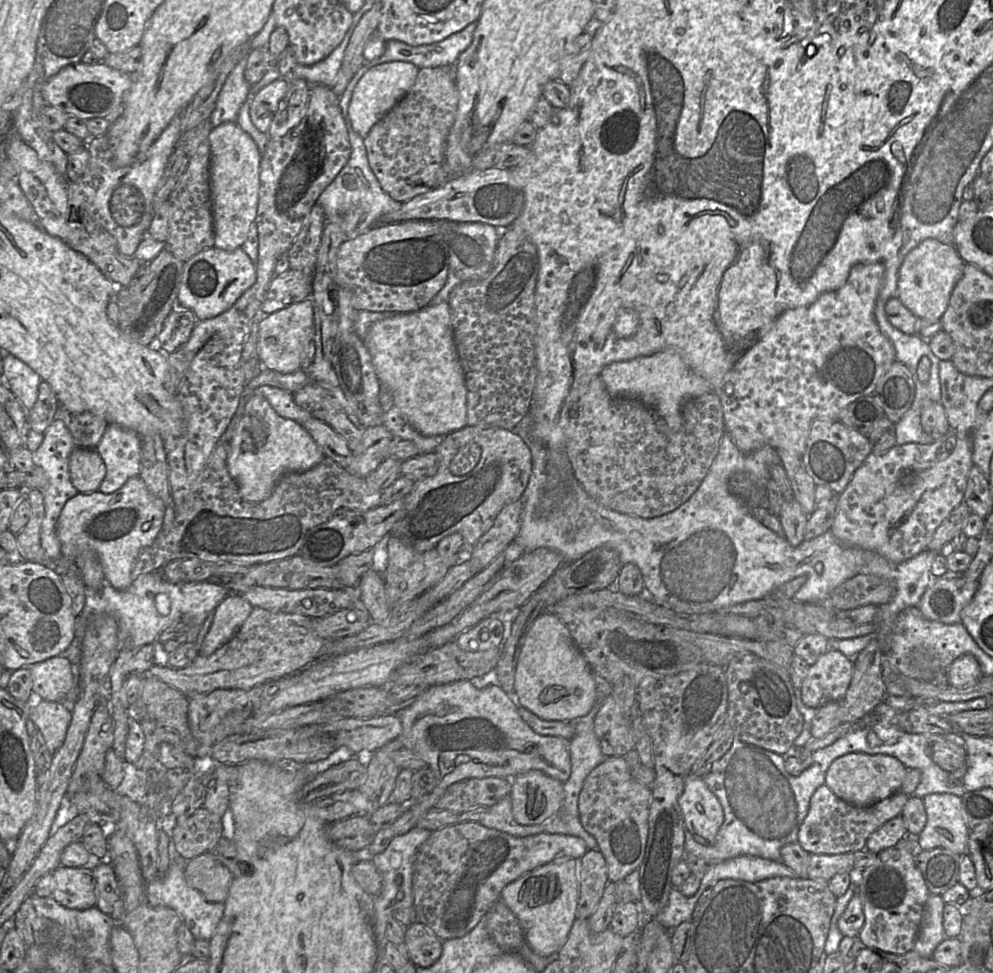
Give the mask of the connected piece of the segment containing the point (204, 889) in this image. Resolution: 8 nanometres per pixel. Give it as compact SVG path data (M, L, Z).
M210 851L188 860L184 877L190 887L212 903L225 902L233 880L230 870Z

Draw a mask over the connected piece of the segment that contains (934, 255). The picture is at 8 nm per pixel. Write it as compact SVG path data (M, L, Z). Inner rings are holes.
M933 238L925 239L912 249L901 263L896 297L917 318L940 320L948 307L955 285L963 276L965 264L954 246Z

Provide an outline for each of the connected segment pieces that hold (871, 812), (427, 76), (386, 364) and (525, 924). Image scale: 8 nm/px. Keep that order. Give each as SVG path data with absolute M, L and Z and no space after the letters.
M825 784L816 789L803 820L797 842L810 854L843 854L865 850L868 838L889 820L900 815L909 795L901 790L871 806L856 807L836 796Z
M451 67L419 68L410 91L369 131L364 145L382 189L395 201L408 200L457 178L443 168L445 143L453 126L459 93Z
M448 302L428 305L414 312L389 314L370 326L363 342L382 387L392 394L393 404L416 430L426 436L447 436L467 425L466 380L454 341Z
M578 859L554 860L523 874L501 892L500 900L518 919L526 942L540 956L557 954L567 941L578 906L578 868Z

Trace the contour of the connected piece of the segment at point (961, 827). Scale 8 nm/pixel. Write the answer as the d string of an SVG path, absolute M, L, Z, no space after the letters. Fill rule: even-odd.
M932 793L922 798L927 822L916 837L918 850L945 848L960 856L968 854L970 829L964 819L961 797Z

